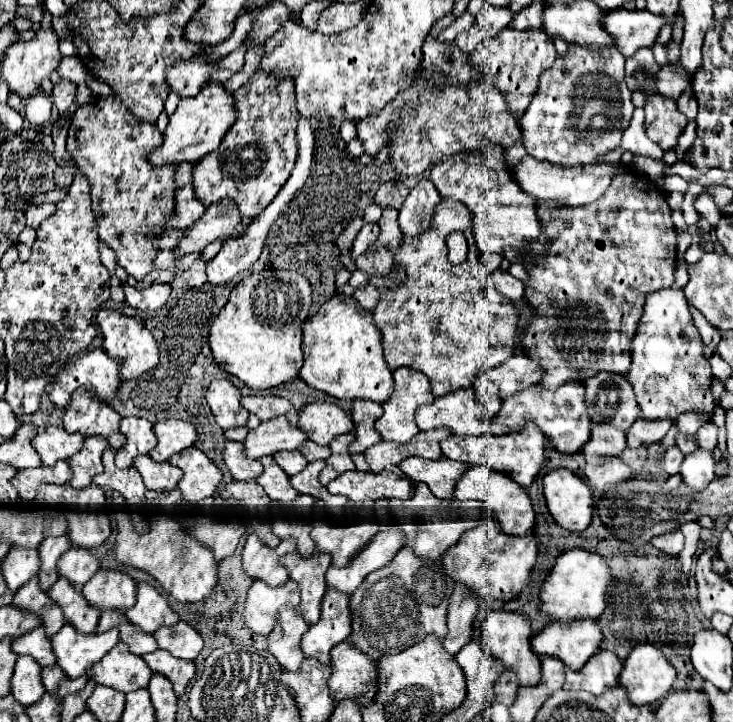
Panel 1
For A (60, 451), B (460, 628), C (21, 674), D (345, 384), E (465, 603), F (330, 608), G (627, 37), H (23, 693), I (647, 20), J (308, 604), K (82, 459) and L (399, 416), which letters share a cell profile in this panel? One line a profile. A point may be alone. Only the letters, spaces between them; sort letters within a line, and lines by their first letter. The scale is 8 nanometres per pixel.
A
B E
C H
D
F
G I
J
K
L

